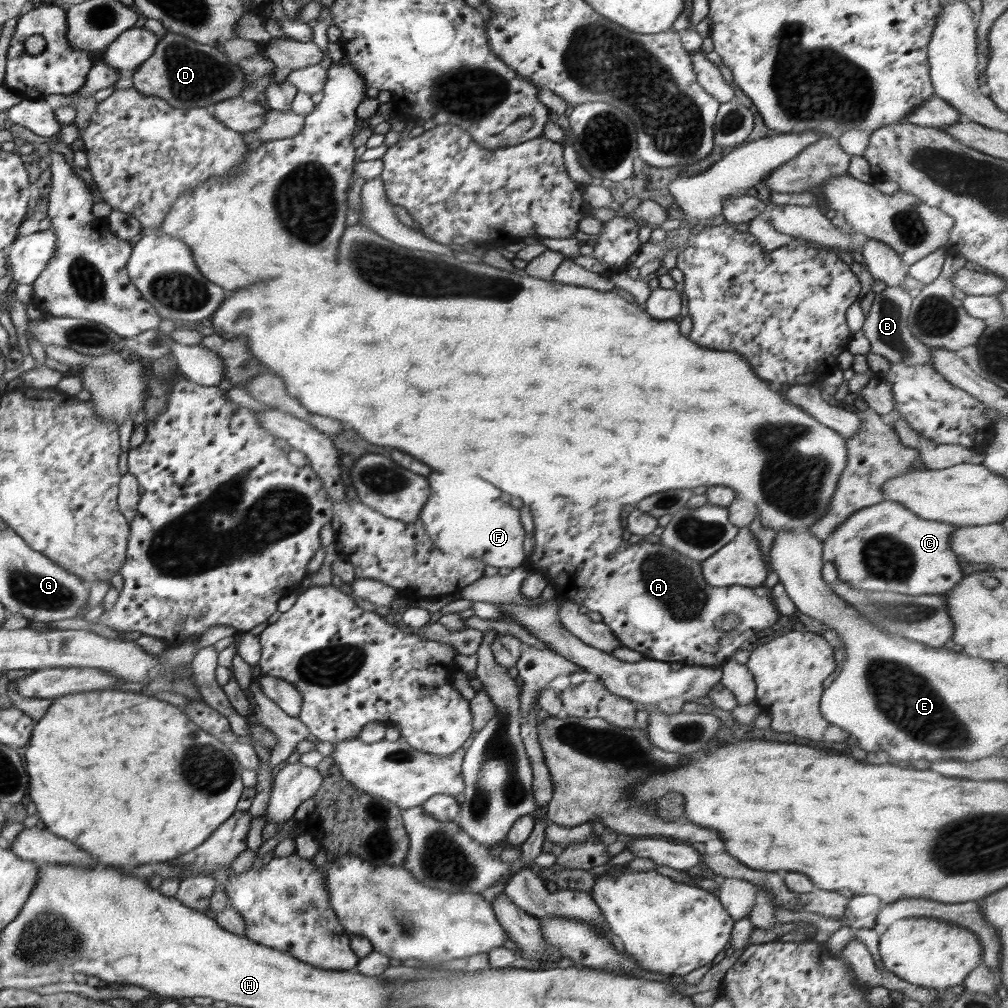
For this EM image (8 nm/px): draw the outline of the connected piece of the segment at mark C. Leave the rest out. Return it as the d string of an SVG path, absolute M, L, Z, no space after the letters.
M884 500L854 512L852 516L848 516L848 520L842 522L842 526L834 534L822 540L822 560L834 562L838 578L850 584L850 588L859 591L896 592L899 595L912 596L944 594L964 578L962 566L958 564L958 556L950 549L950 538L956 528L957 525L947 522L923 519L902 503Z

